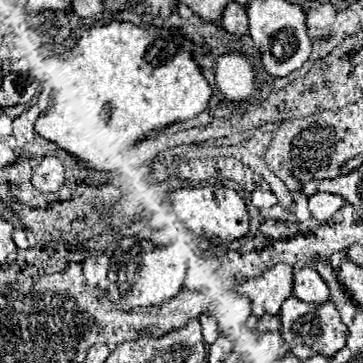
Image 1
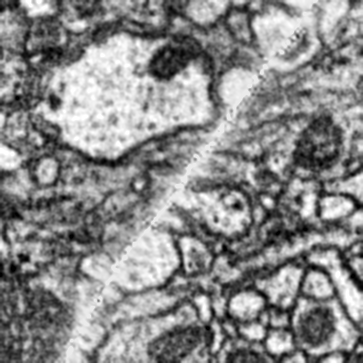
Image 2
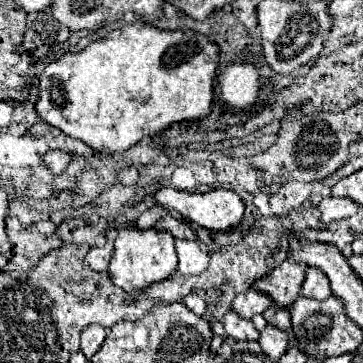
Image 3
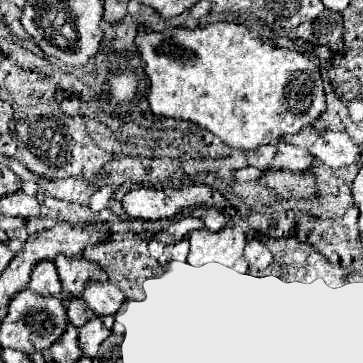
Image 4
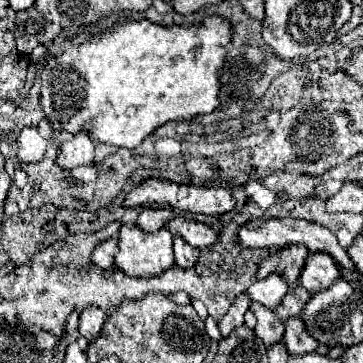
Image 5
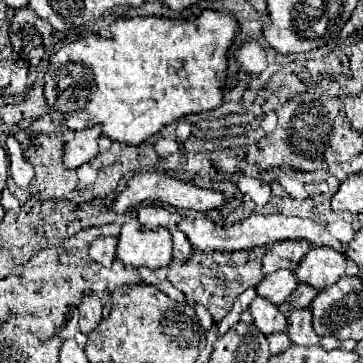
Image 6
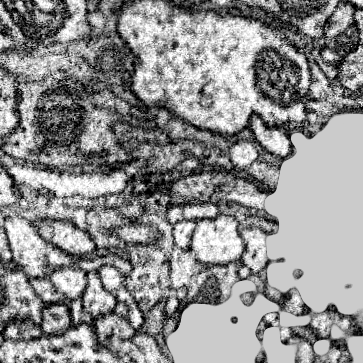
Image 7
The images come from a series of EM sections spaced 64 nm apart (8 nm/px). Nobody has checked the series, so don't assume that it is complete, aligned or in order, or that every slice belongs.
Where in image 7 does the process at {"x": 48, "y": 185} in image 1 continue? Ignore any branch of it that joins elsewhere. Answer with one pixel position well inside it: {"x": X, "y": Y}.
{"x": 273, "y": 140}

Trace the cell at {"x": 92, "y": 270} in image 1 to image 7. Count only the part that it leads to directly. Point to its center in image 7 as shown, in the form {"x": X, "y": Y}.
{"x": 257, "y": 245}

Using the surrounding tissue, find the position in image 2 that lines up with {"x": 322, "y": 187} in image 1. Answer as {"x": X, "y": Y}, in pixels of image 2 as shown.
{"x": 329, "y": 189}

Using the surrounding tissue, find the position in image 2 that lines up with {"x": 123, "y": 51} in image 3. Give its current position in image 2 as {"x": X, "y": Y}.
{"x": 120, "y": 56}

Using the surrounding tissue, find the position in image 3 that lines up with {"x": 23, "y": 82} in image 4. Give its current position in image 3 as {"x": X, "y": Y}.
{"x": 339, "y": 82}

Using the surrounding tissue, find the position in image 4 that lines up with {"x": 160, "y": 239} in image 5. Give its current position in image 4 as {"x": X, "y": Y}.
{"x": 202, "y": 239}

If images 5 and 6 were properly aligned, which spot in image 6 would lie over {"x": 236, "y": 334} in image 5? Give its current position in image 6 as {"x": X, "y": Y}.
{"x": 236, "y": 334}

